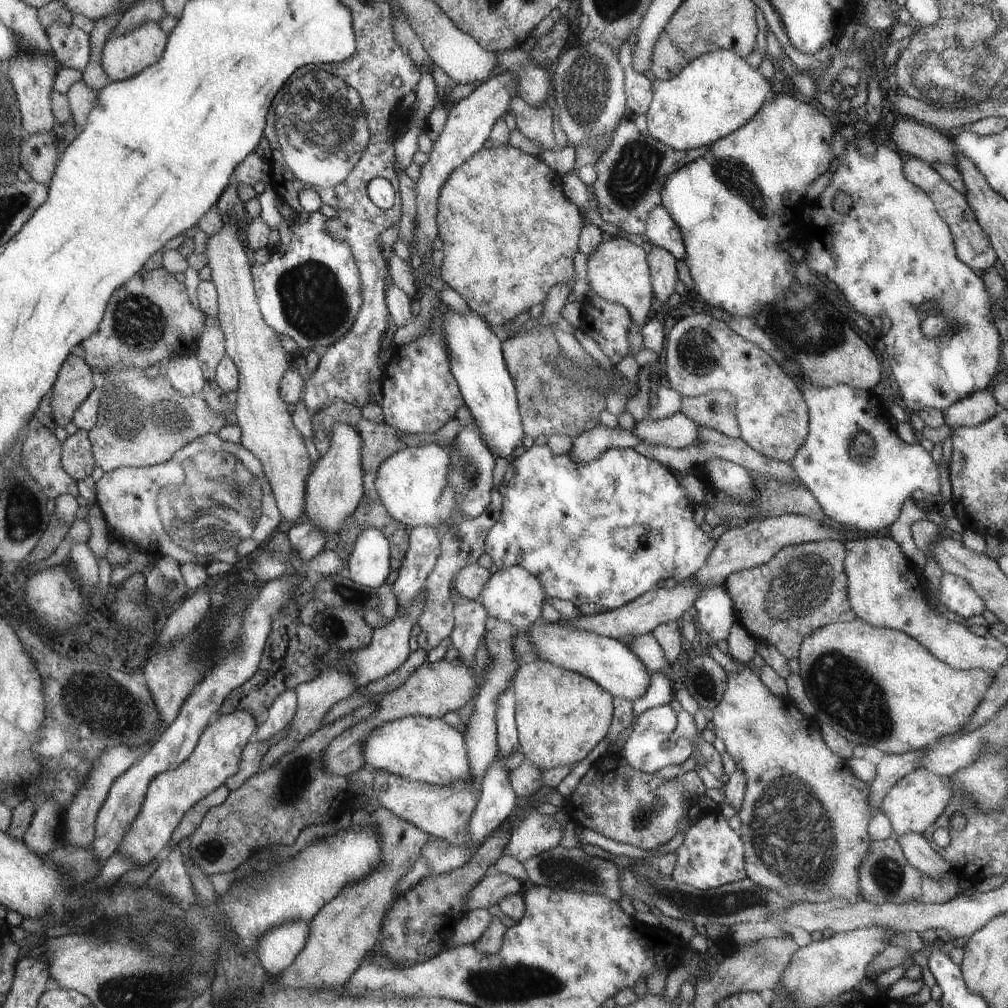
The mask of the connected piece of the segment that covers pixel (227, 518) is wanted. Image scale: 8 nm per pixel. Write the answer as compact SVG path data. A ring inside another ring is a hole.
M213 433L195 439L193 443L183 447L170 461L148 467L121 467L114 471L108 471L97 484L99 487L99 502L106 512L109 526L112 529L113 540L120 540L126 545L130 541L136 542L150 555L167 555L180 564L192 562L207 566L213 560L219 559L221 562L237 567L238 562L248 557L271 535L275 534L280 526L283 526L281 512L277 508L277 500L273 496L273 488L265 476L264 466L261 461L252 452L244 448L241 443L222 441L217 434Z

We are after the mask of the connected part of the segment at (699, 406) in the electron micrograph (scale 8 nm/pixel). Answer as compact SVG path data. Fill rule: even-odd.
M709 391L698 397L684 397L681 412L699 426L728 437L740 437L736 400L727 391Z

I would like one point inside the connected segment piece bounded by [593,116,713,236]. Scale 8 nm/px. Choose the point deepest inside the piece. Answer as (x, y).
(631, 173)

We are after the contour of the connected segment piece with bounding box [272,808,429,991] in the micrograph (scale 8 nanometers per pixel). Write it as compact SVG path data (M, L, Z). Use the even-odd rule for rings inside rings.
M384 808L374 810L372 814L363 809L353 810L352 825L356 828L366 825L379 827L383 864L378 869L372 869L371 874L363 880L343 887L341 892L314 916L309 922L309 937L305 948L290 967L279 973L278 980L272 984L274 988L330 991L346 986L354 972L361 967L364 957L380 940L381 926L386 916L385 909L397 896L393 890L394 885L403 874L411 870L429 840L429 834Z

